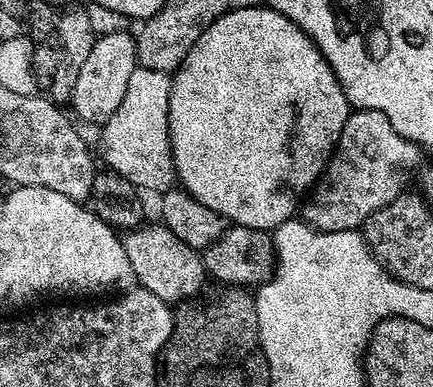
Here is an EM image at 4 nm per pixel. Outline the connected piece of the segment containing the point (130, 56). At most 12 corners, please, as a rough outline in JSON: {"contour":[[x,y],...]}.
{"contour":[[125,31],[95,41],[71,106],[104,121],[119,109],[137,68]]}

